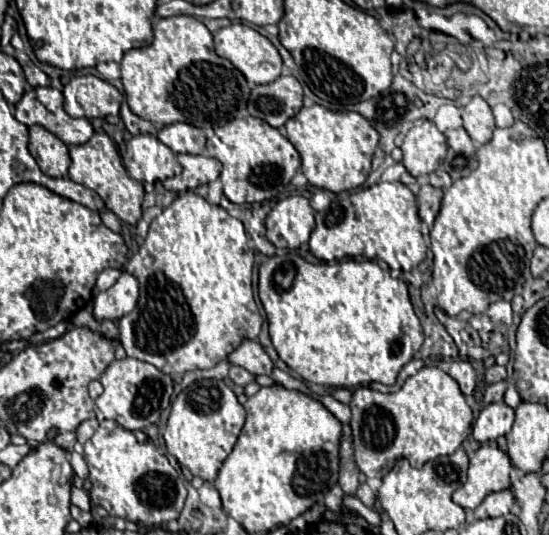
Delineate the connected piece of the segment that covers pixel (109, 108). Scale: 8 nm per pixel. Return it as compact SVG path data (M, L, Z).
M86 74L64 86L64 110L73 118L104 118L118 114L122 94L106 80Z

